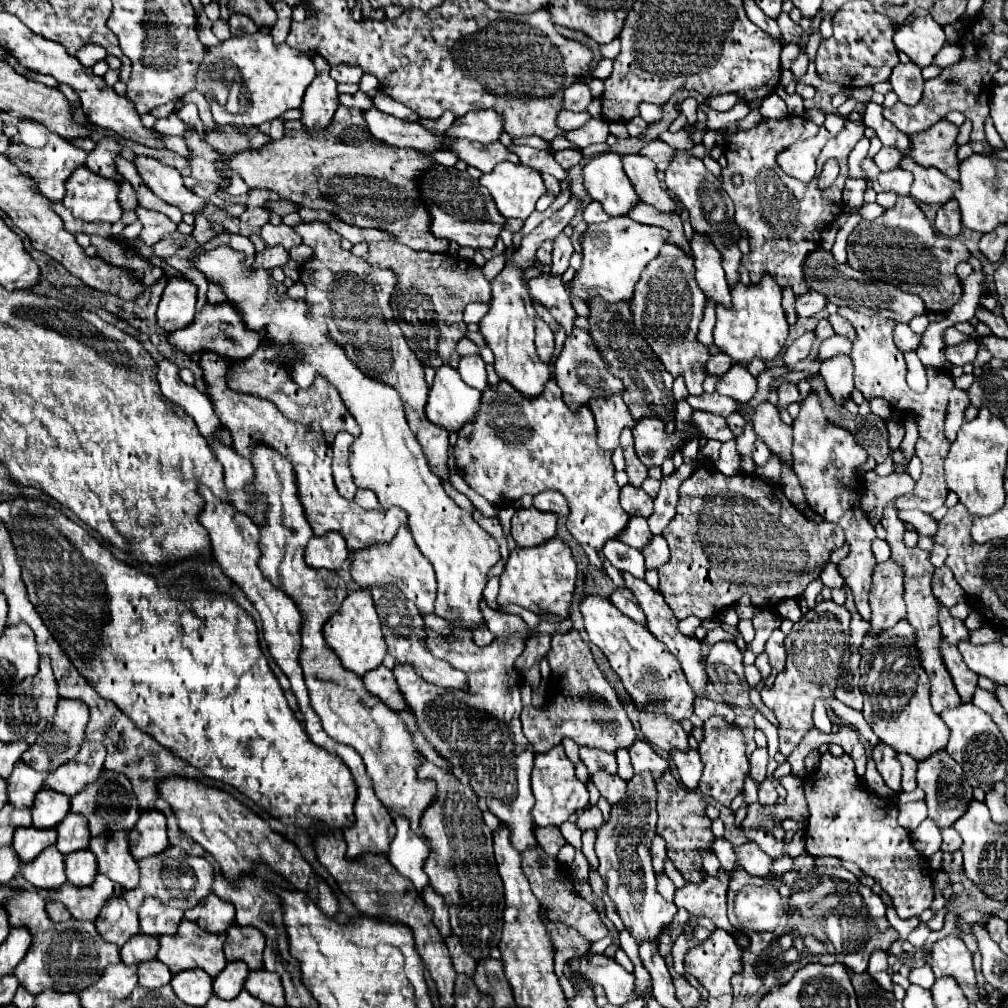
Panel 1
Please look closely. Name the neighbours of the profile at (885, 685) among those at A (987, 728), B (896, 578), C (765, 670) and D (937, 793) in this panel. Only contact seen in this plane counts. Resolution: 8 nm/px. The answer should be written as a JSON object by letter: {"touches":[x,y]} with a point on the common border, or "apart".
{"A":{"touches":[947,728]},"B":{"touches":[885,630]},"C":"apart","D":{"touches":[931,756]}}

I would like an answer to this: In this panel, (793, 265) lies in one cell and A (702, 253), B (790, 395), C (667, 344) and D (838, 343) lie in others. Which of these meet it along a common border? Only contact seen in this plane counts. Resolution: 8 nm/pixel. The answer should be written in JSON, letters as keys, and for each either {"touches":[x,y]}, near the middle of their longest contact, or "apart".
{"A":"apart","B":"apart","C":"apart","D":"apart"}

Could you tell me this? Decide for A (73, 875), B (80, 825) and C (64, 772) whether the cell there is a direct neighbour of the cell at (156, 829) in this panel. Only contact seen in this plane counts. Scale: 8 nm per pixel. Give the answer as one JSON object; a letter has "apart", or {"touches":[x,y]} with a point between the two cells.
{"A":"apart","B":"apart","C":"apart"}

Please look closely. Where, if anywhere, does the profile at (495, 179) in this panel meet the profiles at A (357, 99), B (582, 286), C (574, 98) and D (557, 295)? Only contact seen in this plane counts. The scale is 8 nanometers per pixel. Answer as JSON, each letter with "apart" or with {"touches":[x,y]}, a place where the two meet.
{"A":"apart","B":"apart","C":"apart","D":"apart"}

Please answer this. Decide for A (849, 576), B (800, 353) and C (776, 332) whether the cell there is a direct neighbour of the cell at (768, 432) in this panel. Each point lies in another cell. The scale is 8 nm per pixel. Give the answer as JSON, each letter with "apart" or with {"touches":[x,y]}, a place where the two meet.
{"A":{"touches":[792,445]},"B":"apart","C":"apart"}

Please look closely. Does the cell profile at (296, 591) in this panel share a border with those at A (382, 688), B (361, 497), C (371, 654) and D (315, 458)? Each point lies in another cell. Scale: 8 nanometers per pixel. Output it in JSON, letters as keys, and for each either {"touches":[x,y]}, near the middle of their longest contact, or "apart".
{"A":{"touches":[376,696]},"B":"apart","C":{"touches":[331,647]},"D":{"touches":[295,478]}}

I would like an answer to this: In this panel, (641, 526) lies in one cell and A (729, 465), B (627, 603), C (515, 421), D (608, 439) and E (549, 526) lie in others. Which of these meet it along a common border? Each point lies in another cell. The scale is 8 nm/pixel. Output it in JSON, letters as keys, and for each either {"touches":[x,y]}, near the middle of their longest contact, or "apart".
{"A":"apart","B":"apart","C":{"touches":[624,528]},"D":"apart","E":"apart"}

